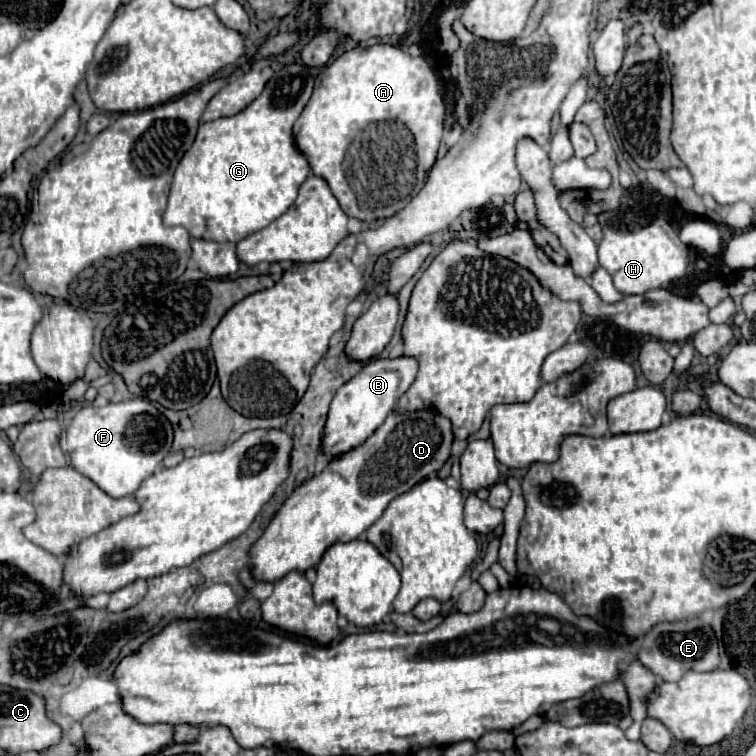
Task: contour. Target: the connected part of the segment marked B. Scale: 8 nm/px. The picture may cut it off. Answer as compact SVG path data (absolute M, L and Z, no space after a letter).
M399 356L399 358L377 358L377 360L371 360L369 364L365 364L349 382L345 382L333 402L331 402L331 408L329 408L329 418L327 418L327 424L325 424L325 432L323 432L323 450L331 456L339 456L359 444L363 444L387 418L387 414L391 410L395 410L395 404L397 400L407 392L407 388L413 384L415 380L415 374L417 374L417 368L419 368L419 362L411 356Z

